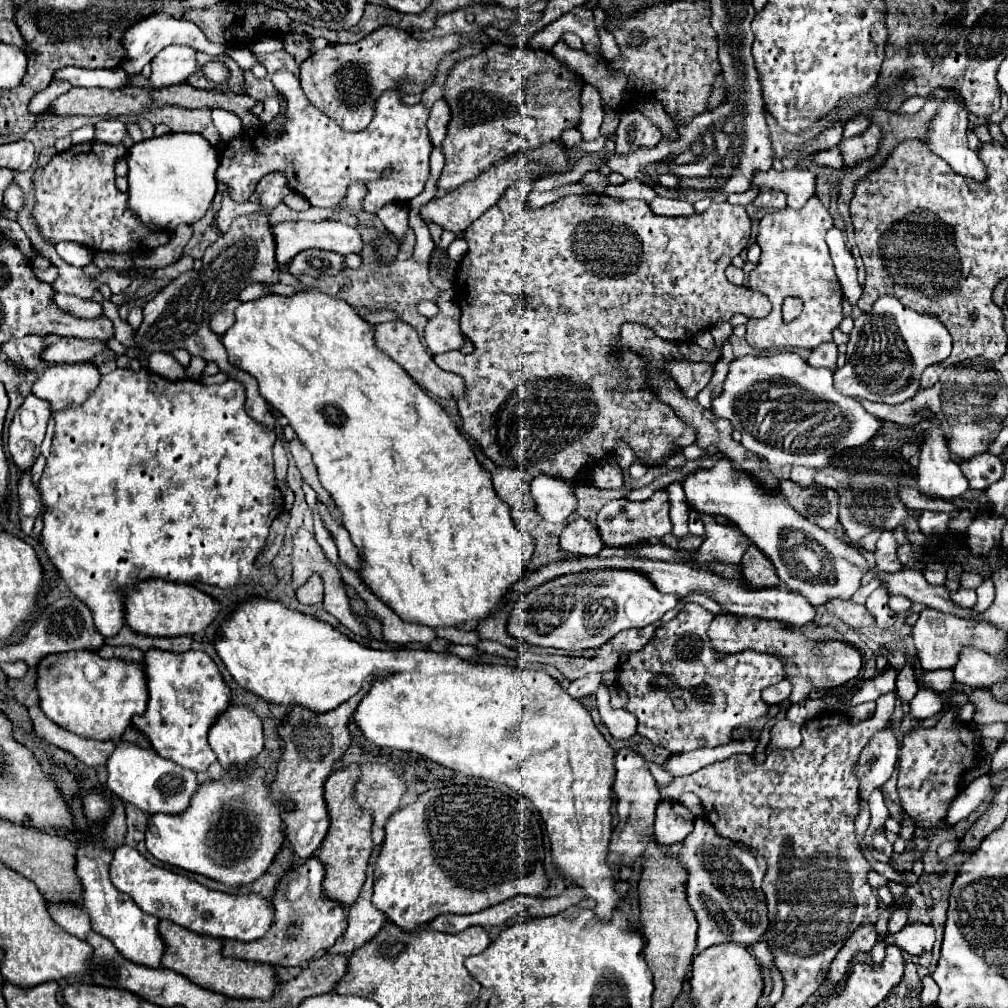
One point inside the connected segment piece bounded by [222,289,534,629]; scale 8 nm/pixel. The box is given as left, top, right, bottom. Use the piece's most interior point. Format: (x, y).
(439, 548)

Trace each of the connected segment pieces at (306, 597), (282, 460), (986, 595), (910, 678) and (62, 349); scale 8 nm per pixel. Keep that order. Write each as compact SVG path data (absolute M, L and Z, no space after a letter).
M312 575L310 581L306 581L306 583L296 591L298 601L304 603L304 605L320 603L320 601L322 601L322 595L324 595L324 587L322 587L322 579L318 579L318 575Z
M282 437L276 439L272 451L274 451L274 463L276 463L276 483L282 487L286 483L286 467L288 467L288 455L286 455Z
M986 579L980 587L978 587L978 603L974 605L974 613L982 613L984 609L988 609L994 601L994 583L992 579Z
M910 661L900 669L896 687L898 687L898 693L900 693L900 701L910 701L910 699L916 695L916 691L918 691L918 683L916 683L914 667L912 667Z
M60 339L58 343L46 347L42 359L46 363L80 363L104 353L108 341L100 339Z

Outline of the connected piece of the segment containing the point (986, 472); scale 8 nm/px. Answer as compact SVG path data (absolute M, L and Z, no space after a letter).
M987 453L965 460L959 467L968 479L969 487L978 490L986 490L1004 473L1002 461L997 456Z

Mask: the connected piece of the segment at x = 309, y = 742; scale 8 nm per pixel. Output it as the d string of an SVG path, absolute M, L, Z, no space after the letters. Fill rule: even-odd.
M366 687L334 711L328 711L324 715L314 715L308 709L294 707L288 715L288 721L280 727L282 735L282 759L278 763L276 779L270 783L272 797L278 801L278 809L286 827L286 839L296 855L296 859L304 861L314 855L318 845L322 843L326 831L328 831L328 811L324 803L324 781L328 779L330 771L334 769L334 763L344 755L344 751L350 747L350 733L348 733L348 721L358 705L358 701L364 697Z

